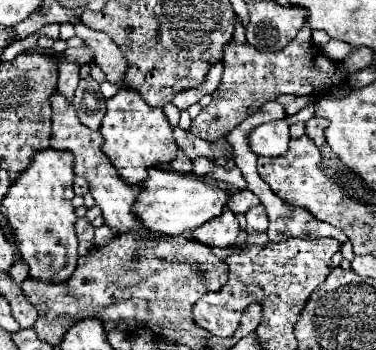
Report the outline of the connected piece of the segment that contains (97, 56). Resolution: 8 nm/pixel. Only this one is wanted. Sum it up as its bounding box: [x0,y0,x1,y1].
[74,22,128,88]

